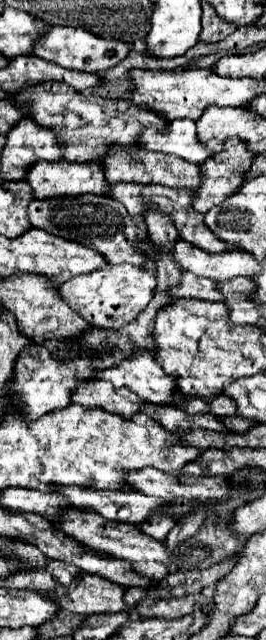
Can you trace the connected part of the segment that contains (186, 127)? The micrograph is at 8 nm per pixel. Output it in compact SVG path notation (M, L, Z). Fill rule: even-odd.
M189 119L169 121L163 131L157 131L153 127L141 129L139 145L149 151L177 155L189 163L201 163L205 161L205 157L211 157L211 151L207 151L197 141L195 121Z

